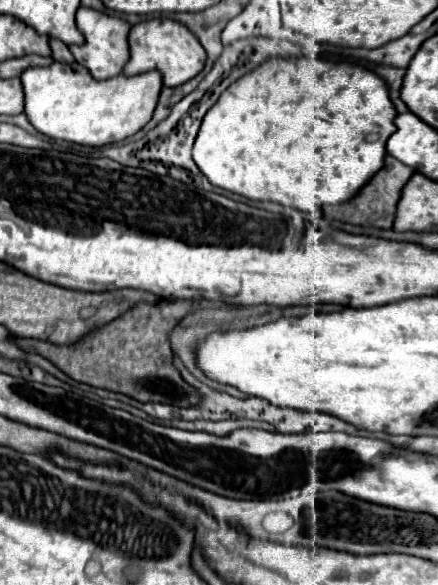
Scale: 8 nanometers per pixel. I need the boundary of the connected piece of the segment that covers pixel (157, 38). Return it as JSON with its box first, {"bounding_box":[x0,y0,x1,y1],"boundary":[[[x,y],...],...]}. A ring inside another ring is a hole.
{"bounding_box":[124,18,206,86],"boundary":[[[152,18],[144,20],[130,30],[130,60],[124,68],[126,76],[142,74],[148,70],[162,72],[164,86],[180,86],[194,78],[206,64],[206,50],[198,38],[180,22],[170,18]]]}

